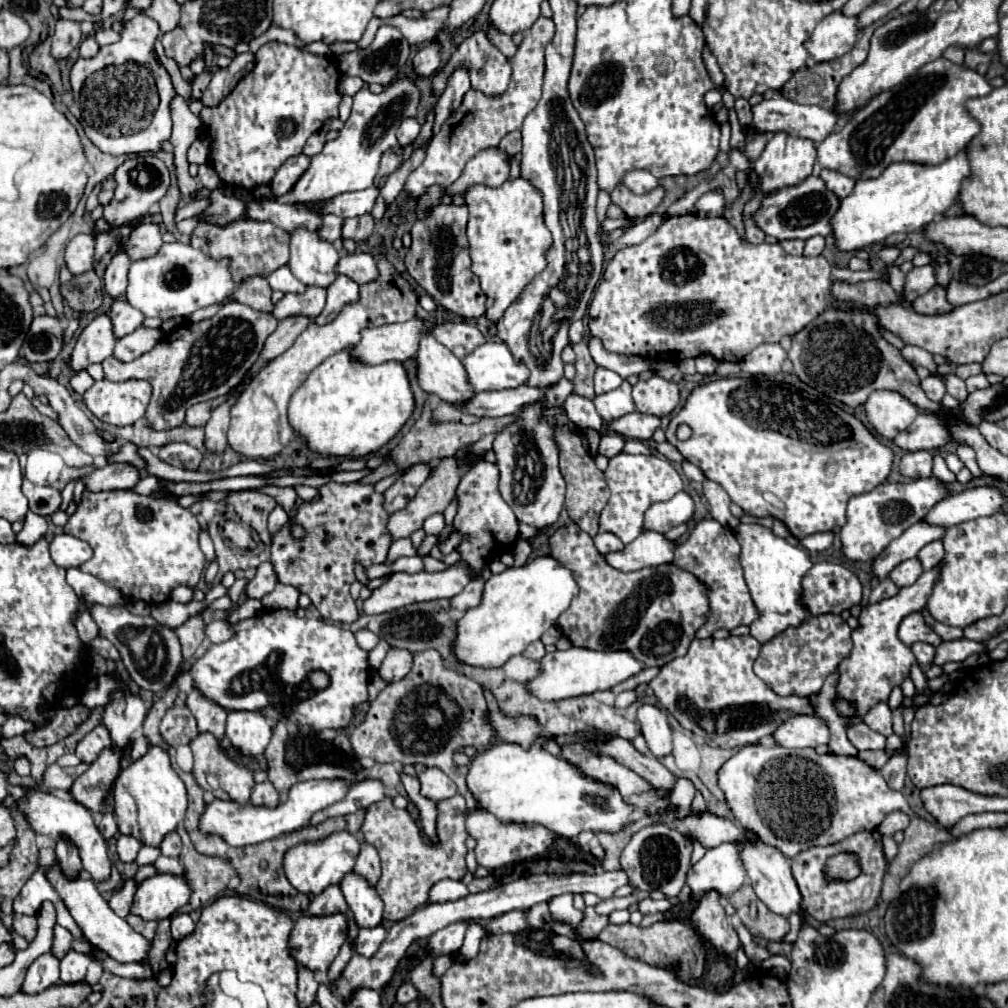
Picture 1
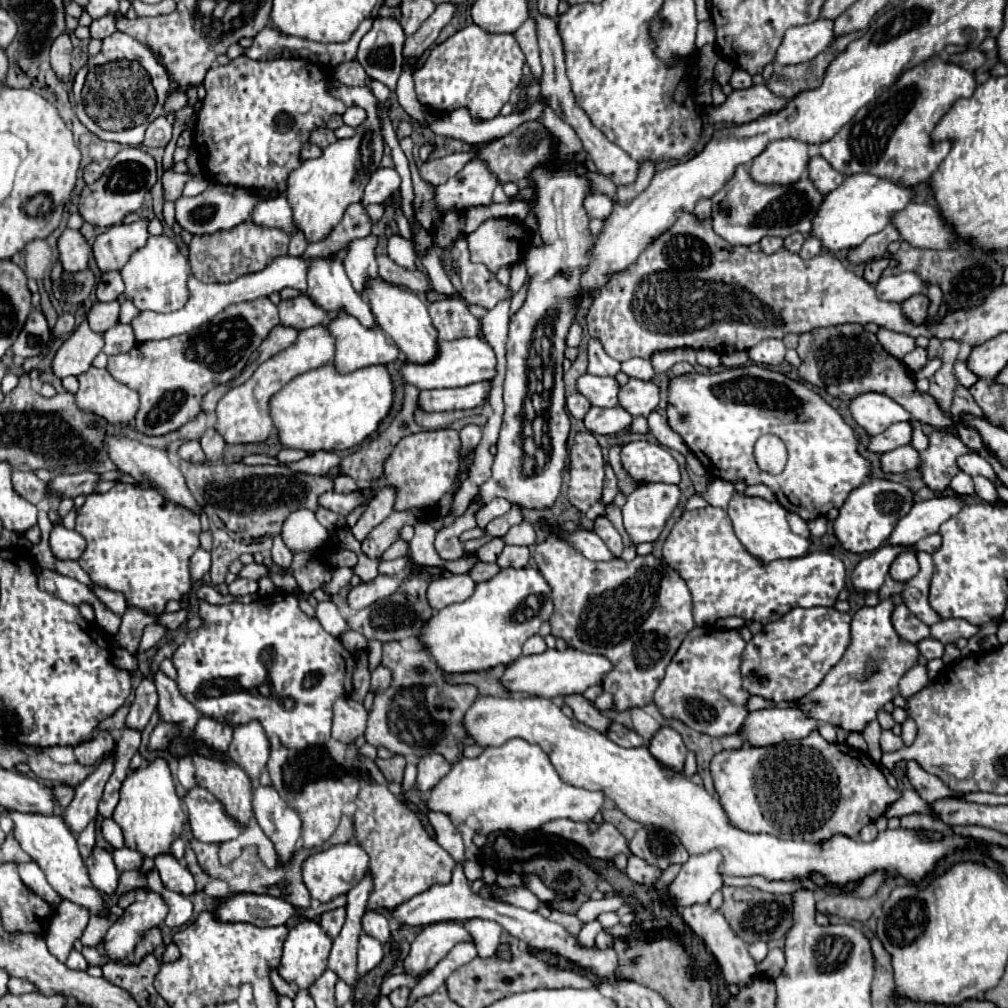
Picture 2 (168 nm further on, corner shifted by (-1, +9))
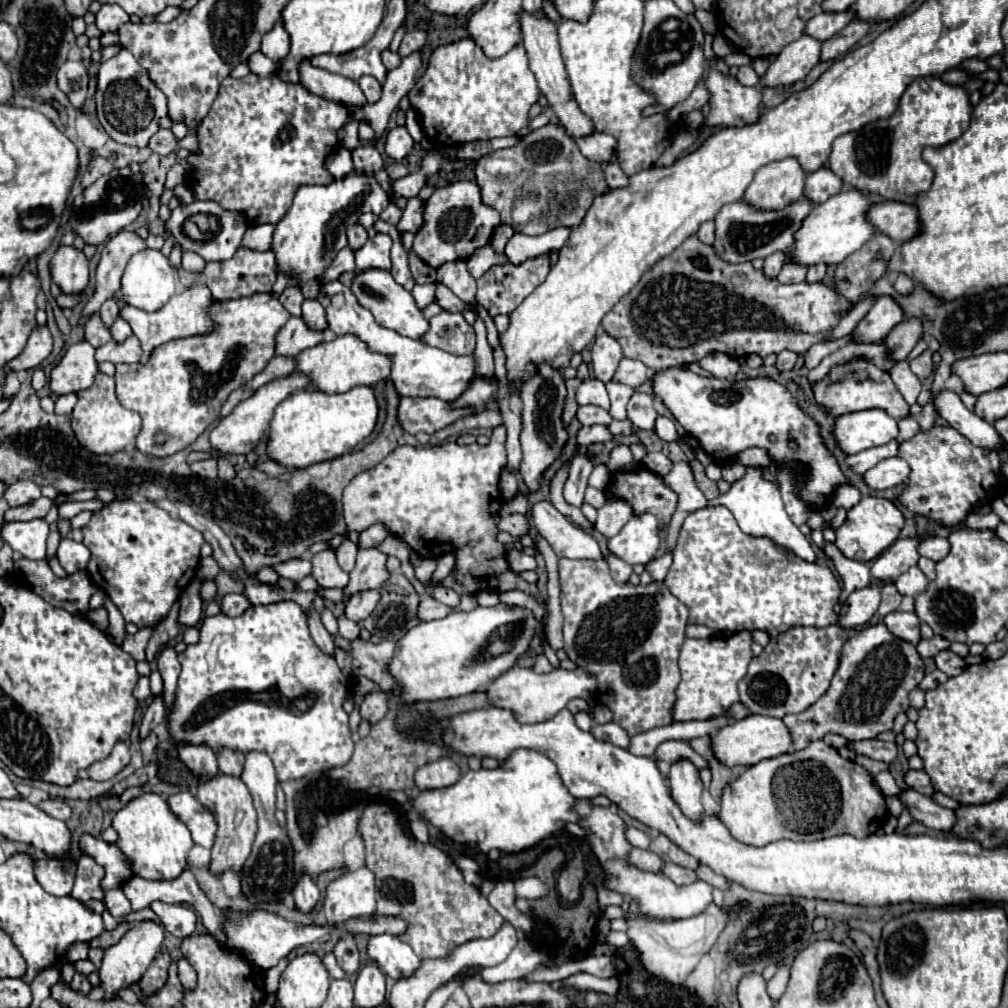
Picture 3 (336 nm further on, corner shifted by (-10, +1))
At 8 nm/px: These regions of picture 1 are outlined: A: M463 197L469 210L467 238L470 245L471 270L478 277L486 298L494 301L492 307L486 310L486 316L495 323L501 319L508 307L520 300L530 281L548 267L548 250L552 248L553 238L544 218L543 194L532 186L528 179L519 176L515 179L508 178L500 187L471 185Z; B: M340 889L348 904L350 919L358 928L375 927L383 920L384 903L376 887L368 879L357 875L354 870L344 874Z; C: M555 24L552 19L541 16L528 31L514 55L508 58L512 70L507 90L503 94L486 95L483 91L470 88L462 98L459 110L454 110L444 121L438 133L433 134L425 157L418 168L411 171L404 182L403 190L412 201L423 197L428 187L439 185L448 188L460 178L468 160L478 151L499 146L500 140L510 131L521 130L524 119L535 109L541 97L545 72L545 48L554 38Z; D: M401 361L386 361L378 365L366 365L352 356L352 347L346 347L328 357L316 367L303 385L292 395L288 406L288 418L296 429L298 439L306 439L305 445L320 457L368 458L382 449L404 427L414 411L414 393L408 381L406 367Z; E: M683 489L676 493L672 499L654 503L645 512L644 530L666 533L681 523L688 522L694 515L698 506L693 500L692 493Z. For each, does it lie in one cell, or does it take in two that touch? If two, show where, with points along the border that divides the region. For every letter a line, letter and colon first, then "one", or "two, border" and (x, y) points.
A: one
B: one
C: one
D: one
E: one

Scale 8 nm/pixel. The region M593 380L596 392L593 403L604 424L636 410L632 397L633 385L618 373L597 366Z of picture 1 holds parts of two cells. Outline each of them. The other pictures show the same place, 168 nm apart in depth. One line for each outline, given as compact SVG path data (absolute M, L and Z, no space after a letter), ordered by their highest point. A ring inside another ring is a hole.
M597 366L593 380L596 396L604 395L604 393L608 393L609 391L620 387L622 382L625 381L618 373L603 369L603 367L600 366Z
M625 380L620 387L594 398L594 406L600 418L603 419L604 424L620 419L620 416L627 415L627 413L632 413L636 410L632 389L633 385L628 380Z

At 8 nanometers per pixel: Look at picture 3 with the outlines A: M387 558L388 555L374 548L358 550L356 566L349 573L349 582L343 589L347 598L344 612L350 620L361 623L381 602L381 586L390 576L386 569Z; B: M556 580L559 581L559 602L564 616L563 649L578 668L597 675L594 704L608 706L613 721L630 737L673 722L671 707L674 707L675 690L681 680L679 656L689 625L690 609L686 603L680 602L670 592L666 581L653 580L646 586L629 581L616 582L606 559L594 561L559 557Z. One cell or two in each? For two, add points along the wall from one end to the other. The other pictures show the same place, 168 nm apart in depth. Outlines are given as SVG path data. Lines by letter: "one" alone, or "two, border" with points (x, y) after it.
A: two, border (380, 588), (376, 587), (357, 591), (347, 599)
B: one

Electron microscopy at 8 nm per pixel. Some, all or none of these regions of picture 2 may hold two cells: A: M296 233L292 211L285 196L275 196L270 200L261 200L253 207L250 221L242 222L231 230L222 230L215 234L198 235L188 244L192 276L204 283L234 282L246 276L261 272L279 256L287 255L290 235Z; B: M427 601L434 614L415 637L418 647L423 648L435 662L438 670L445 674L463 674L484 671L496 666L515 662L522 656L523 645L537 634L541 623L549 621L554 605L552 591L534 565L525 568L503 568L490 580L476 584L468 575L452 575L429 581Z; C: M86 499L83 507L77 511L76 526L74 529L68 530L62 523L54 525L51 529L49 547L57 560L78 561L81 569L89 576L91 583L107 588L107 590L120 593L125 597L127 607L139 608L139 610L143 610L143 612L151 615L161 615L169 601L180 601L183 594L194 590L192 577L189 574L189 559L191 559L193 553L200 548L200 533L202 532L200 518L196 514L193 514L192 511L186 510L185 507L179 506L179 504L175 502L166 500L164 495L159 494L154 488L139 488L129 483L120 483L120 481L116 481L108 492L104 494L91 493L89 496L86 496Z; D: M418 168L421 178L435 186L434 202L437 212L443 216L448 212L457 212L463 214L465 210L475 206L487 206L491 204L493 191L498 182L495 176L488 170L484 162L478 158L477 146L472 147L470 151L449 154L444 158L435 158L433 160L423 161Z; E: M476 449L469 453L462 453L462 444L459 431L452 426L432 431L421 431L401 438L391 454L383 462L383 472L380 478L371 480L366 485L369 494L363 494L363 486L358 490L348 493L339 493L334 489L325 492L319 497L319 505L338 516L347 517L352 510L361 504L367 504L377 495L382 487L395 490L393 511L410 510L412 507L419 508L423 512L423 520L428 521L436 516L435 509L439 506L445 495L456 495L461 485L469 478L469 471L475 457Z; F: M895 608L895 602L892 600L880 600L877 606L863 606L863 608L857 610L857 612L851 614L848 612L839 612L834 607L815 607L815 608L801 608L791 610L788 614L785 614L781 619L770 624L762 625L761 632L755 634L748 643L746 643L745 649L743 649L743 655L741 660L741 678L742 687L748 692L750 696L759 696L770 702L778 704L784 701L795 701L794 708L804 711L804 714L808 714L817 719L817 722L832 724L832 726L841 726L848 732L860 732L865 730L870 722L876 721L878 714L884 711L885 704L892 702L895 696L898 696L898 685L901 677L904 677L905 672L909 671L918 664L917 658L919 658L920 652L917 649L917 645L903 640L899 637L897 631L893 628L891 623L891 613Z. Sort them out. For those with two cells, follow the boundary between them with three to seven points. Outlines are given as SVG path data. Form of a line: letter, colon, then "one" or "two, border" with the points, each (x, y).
A: two, border (250, 221), (252, 220), (258, 225), (277, 227), (290, 234)
B: two, border (476, 584), (472, 592), (463, 601), (445, 605), (434, 611)
C: two, border (73, 529), (86, 543), (78, 560)
D: two, border (477, 157), (472, 157), (456, 174), (435, 187)
E: one
F: two, border (852, 614), (849, 626), (850, 641), (840, 660), (822, 678), (818, 685), (795, 701)

